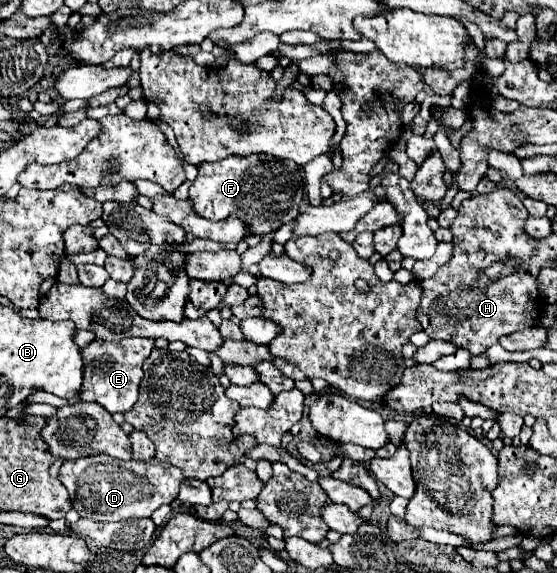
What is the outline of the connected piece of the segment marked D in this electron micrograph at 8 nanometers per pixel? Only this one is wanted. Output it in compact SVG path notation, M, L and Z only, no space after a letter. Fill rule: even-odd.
M97 454L79 460L65 460L59 480L67 488L69 496L73 496L73 508L81 518L95 522L121 522L149 518L159 506L173 504L173 500L179 496L183 474L176 466L157 460L119 462L111 456Z

